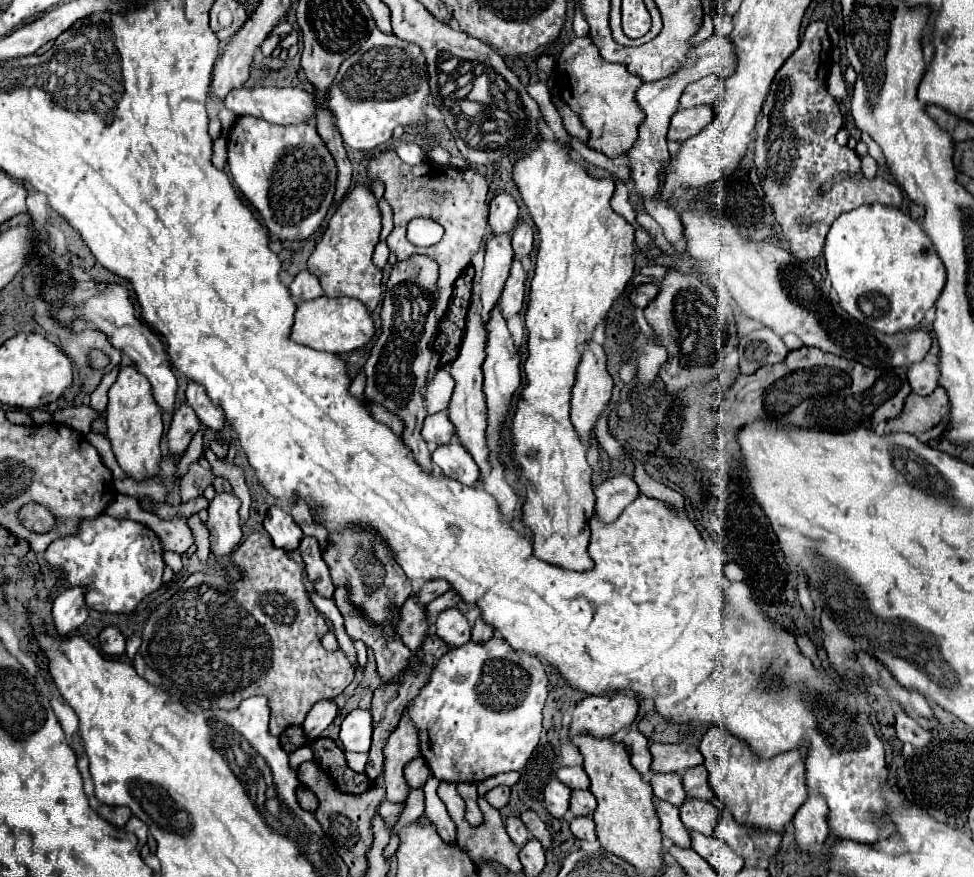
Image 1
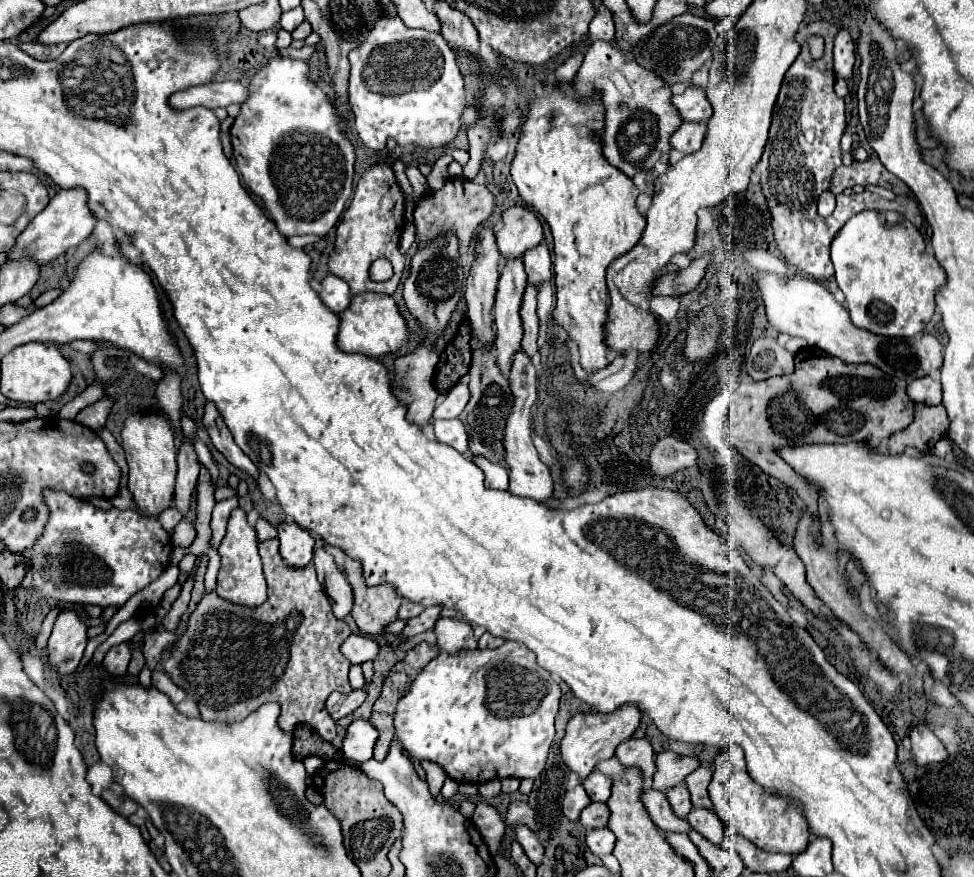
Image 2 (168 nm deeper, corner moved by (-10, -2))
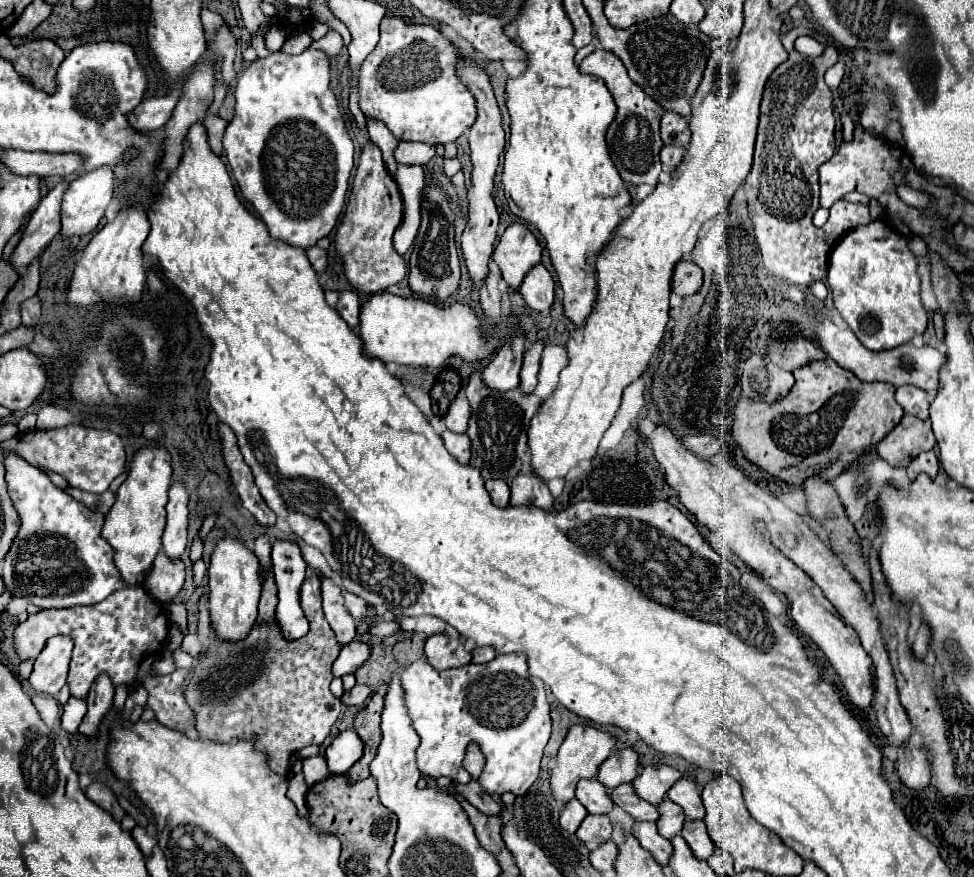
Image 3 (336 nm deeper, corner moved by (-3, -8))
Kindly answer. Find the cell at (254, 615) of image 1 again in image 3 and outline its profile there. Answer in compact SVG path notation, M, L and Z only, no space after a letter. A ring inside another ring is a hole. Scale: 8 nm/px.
M267 570L263 574L259 616L249 636L239 642L225 642L217 636L211 638L207 654L199 654L193 678L189 678L185 688L185 700L195 712L197 732L203 738L231 742L255 732L255 746L269 754L269 766L277 774L287 772L289 756L299 748L323 744L341 710L341 700L329 690L333 680L331 666L341 646L325 622L319 578L315 572L307 572L299 598L309 622L309 632L303 638L287 640L275 618L277 586L273 572Z

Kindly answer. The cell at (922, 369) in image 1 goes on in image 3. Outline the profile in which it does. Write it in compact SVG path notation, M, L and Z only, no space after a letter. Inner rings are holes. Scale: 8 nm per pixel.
M901 386L895 392L895 400L905 410L905 414L913 414L921 420L929 418L929 398L925 390L915 386Z

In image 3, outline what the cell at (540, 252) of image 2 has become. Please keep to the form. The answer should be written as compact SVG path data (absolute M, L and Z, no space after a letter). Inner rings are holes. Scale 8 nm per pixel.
M537 264L523 278L519 292L531 310L543 312L543 310L549 310L549 306L553 304L555 284L553 284L553 278L547 272L547 268L543 264Z

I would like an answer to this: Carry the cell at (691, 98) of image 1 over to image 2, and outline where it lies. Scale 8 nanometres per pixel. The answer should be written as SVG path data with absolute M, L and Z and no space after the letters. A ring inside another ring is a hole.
M686 88L684 94L672 96L672 104L684 122L708 122L712 116L712 106L706 98L704 88Z

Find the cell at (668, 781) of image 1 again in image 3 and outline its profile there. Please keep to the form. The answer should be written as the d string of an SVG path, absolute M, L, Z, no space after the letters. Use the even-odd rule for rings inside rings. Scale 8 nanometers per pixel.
M665 798L657 808L659 808L659 814L661 814L661 818L657 820L659 832L661 832L665 838L671 840L673 836L677 836L677 834L681 832L683 822L685 822L685 814L683 814L681 806L675 804L675 802L671 802L669 798Z

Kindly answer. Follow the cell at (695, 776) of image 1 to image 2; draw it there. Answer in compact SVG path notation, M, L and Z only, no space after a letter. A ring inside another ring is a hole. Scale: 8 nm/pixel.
M704 766L696 768L692 774L686 776L686 786L688 786L688 792L692 796L692 804L696 808L712 808L712 802L708 796L710 776L712 776L712 772Z

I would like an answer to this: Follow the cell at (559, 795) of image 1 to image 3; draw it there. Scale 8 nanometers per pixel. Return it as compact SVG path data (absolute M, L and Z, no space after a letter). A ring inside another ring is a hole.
M573 798L573 800L569 800L569 802L565 804L565 808L561 810L559 824L561 824L561 828L565 828L567 832L573 834L573 832L579 828L579 824L583 822L585 816L587 816L585 806L583 806L577 798Z

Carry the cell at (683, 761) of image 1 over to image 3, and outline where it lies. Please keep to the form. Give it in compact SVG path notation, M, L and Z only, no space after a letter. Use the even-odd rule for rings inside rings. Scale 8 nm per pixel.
M651 764L651 766L645 766L643 772L633 780L633 786L635 786L635 792L643 800L647 800L647 802L657 806L665 798L667 790L679 778L681 778L681 772L677 768L665 766L665 764L661 764L661 766Z

